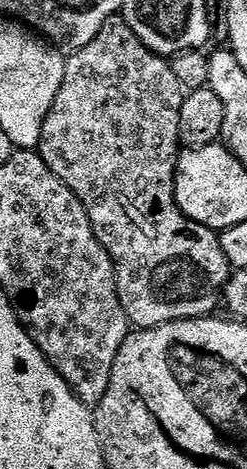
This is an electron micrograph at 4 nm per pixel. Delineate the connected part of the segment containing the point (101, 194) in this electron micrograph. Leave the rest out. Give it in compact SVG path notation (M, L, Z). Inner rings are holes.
M114 16L108 18L99 28L99 36L87 44L87 48L79 48L72 51L66 57L65 71L63 72L63 84L59 88L59 96L55 96L55 104L51 104L51 112L47 112L47 120L43 120L43 132L41 133L41 145L39 153L41 159L75 192L75 196L83 204L87 216L93 225L95 236L113 261L115 276L117 277L117 291L119 300L123 304L123 312L129 318L130 327L138 330L150 330L163 324L171 324L188 318L207 318L214 313L213 310L223 302L225 286L229 282L231 267L227 256L221 247L221 239L218 231L207 228L201 222L191 220L181 211L175 196L175 184L177 183L177 160L183 149L181 145L181 133L179 132L179 112L183 108L183 100L186 91L182 90L179 80L175 80L175 72L171 72L169 62L162 55L157 54L125 23L124 17Z

